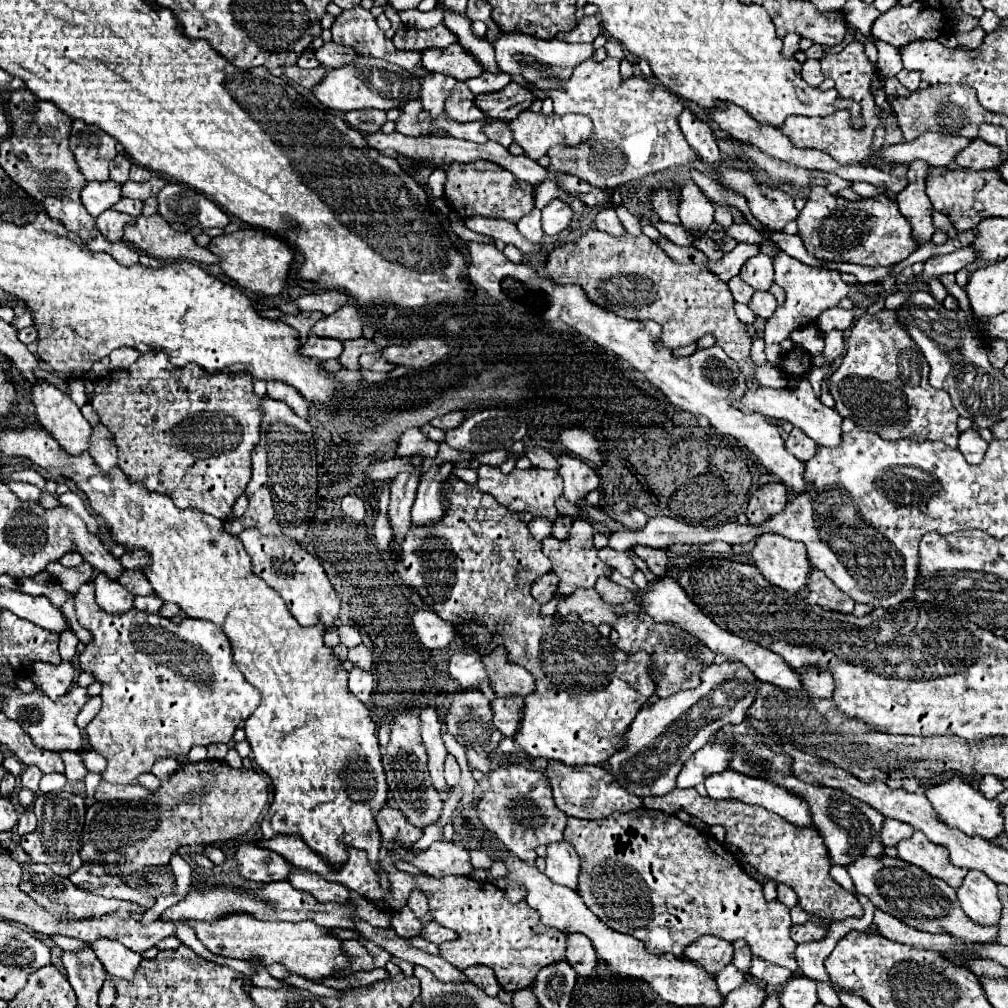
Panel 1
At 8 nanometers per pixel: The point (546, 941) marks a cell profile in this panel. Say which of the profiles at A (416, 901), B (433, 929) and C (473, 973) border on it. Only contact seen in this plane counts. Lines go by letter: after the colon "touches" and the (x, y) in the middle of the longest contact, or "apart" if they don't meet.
A: touches (425, 898)
B: touches (446, 927)
C: touches (488, 967)

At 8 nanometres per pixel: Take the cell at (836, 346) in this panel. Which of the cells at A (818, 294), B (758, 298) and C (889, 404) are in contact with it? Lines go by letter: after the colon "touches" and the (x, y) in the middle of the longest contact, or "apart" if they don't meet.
A: apart
B: apart
C: touches (844, 343)

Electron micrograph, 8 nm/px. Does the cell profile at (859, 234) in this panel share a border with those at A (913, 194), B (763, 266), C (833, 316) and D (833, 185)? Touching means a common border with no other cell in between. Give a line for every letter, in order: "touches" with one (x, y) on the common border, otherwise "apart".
A: touches (907, 220)
B: apart
C: apart
D: touches (829, 193)

